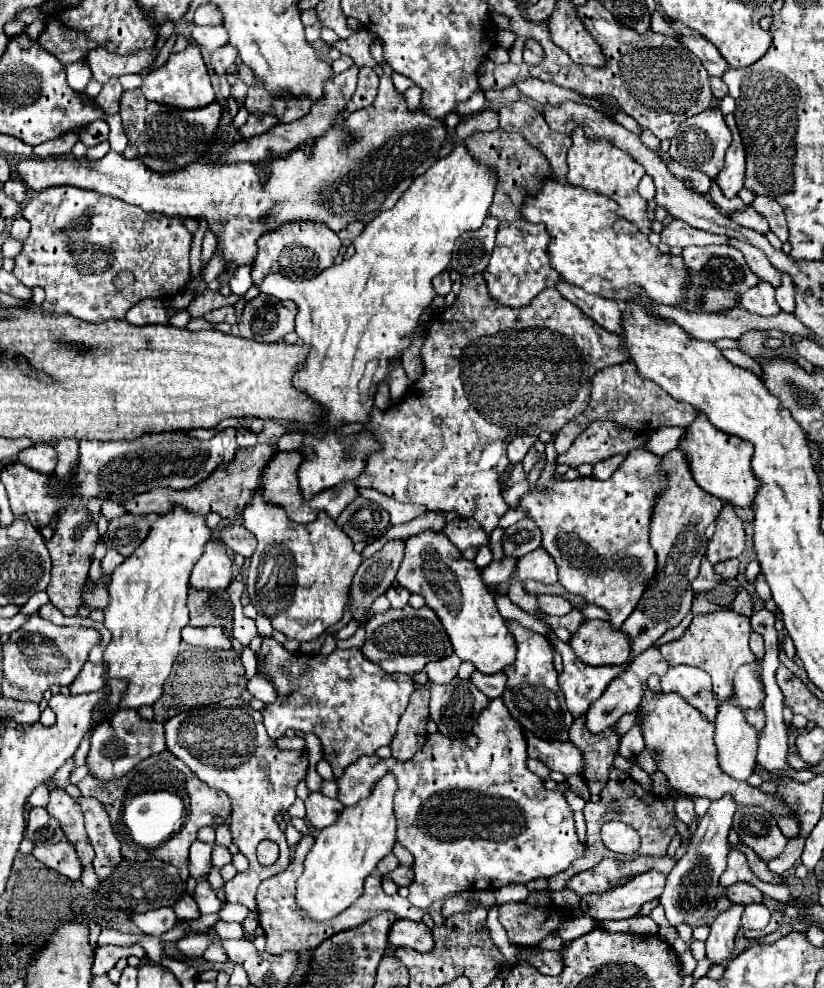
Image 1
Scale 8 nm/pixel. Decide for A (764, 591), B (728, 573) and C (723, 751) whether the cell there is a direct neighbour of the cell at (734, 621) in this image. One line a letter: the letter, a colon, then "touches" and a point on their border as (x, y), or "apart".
A: apart
B: apart
C: touches (733, 677)

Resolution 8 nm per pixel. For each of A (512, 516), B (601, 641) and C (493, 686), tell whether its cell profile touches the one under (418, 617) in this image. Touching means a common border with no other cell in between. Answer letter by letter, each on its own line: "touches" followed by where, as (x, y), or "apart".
A: apart
B: apart
C: apart

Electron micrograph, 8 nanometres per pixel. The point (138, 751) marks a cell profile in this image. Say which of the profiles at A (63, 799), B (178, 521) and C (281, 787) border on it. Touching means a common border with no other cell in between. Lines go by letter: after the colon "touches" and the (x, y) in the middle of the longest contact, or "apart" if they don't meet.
A: apart
B: touches (127, 707)
C: touches (164, 735)

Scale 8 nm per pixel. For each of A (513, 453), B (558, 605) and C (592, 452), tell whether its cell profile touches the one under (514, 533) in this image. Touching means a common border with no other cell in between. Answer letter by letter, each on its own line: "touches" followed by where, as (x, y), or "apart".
A: apart
B: apart
C: apart

